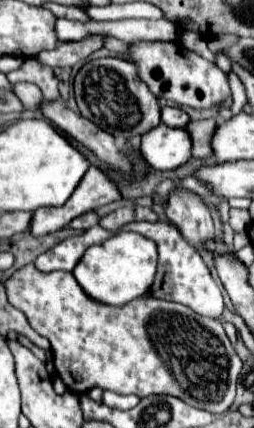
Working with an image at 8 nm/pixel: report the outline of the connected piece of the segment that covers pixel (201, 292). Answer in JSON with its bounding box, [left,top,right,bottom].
[125,221,225,319]

